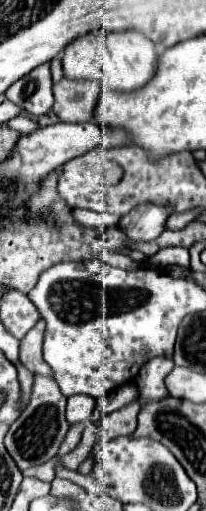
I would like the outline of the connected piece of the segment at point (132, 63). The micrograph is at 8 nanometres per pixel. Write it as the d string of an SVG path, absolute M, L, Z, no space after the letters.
M104 28L92 30L84 36L78 36L72 40L62 54L62 68L64 76L68 78L86 78L100 82L106 90L118 90L118 92L132 92L136 88L142 88L154 74L158 58L158 48L152 40L148 40L138 30L128 32L108 32Z

